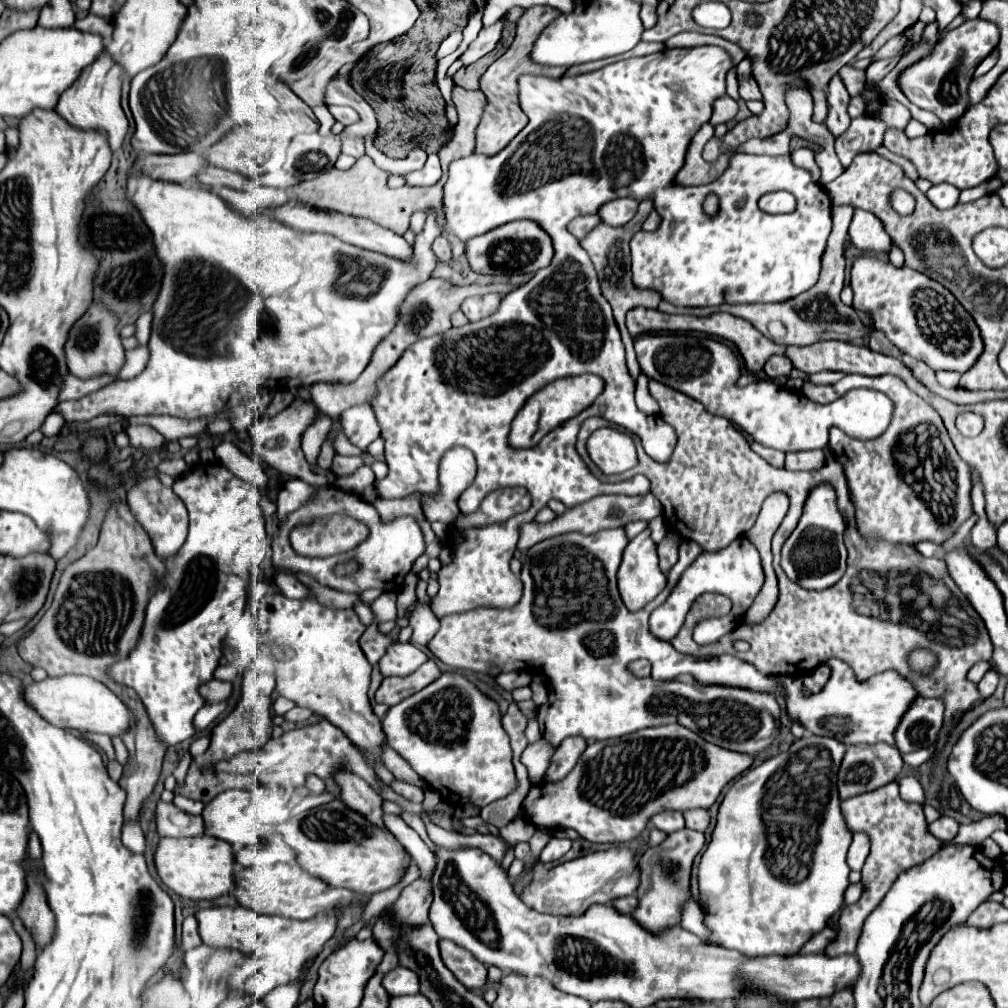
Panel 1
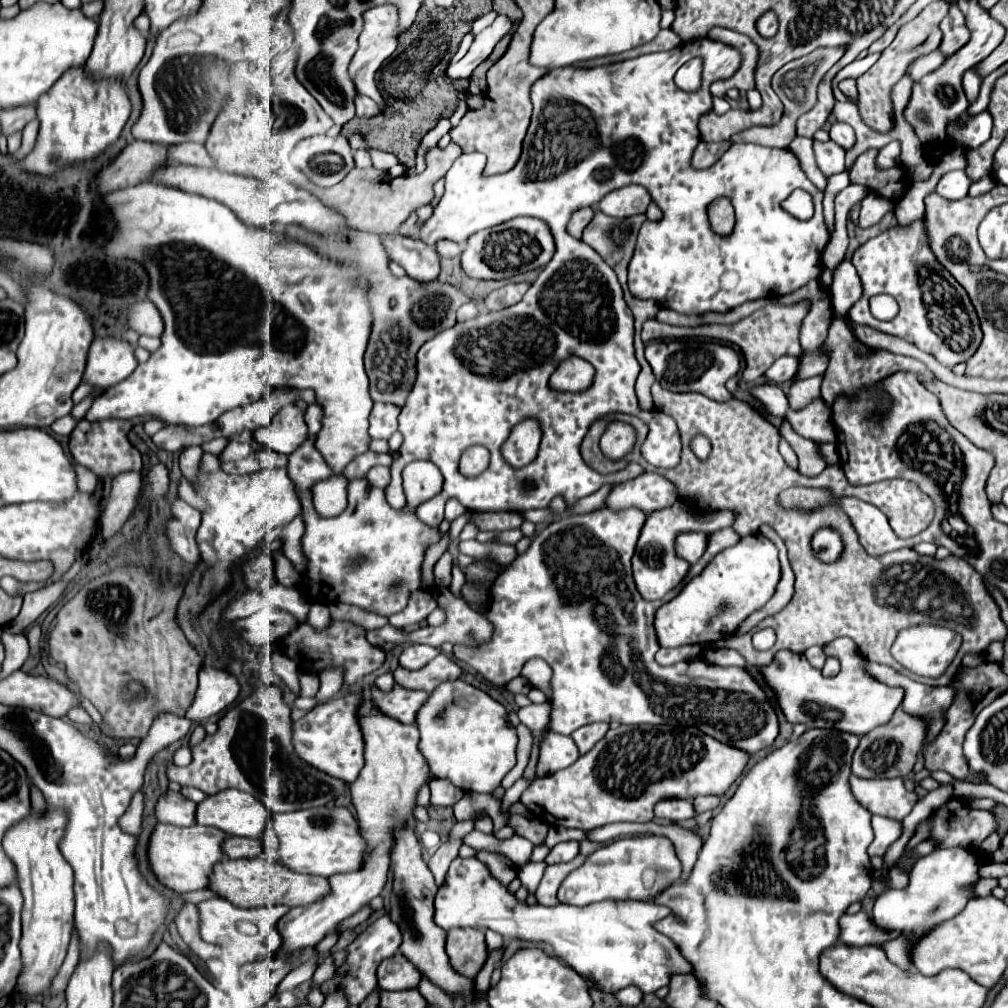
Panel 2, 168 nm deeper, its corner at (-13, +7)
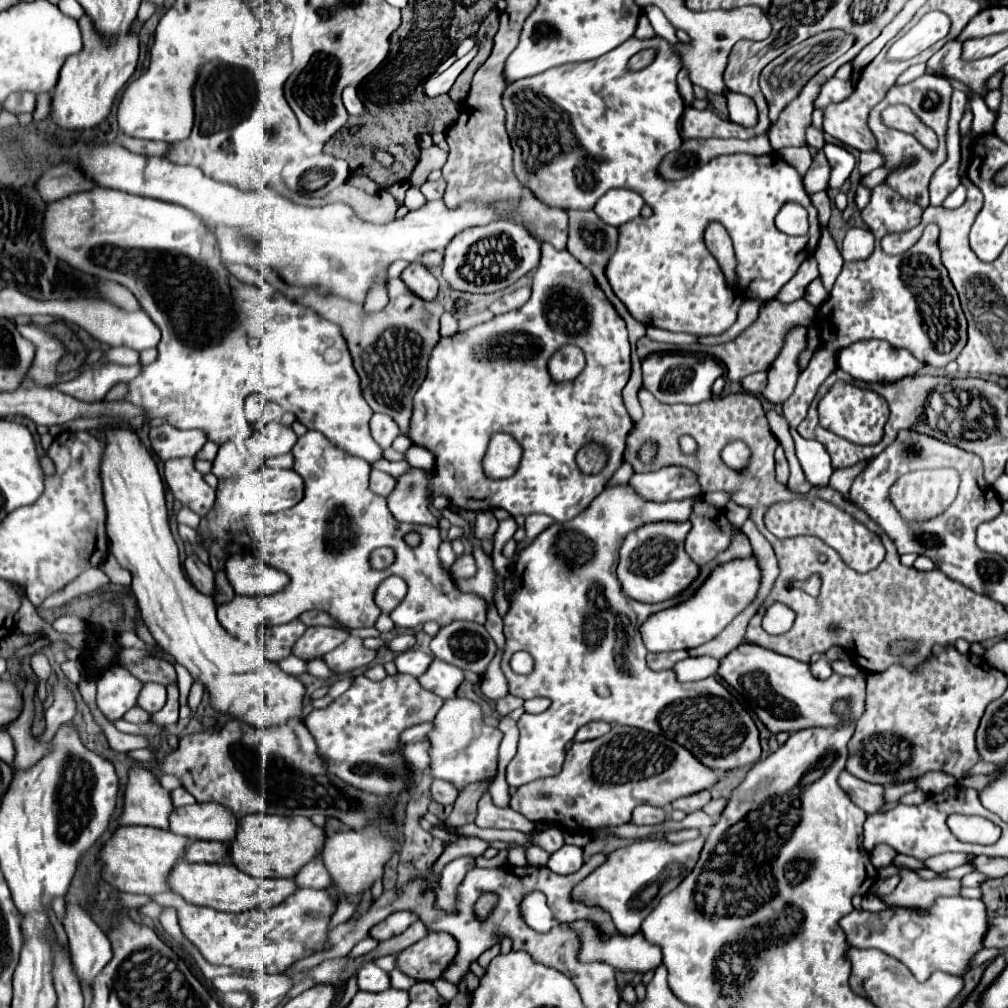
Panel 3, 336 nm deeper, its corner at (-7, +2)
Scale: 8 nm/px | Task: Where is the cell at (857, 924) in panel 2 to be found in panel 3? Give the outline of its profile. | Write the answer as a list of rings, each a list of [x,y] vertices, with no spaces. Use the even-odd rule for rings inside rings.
[[[937,897],[927,909],[891,907],[887,911],[871,913],[855,909],[839,921],[851,947],[879,949],[899,959],[919,981],[925,981],[935,971],[945,971],[963,977],[973,953],[983,949],[981,941],[987,933],[985,903],[963,897]]]

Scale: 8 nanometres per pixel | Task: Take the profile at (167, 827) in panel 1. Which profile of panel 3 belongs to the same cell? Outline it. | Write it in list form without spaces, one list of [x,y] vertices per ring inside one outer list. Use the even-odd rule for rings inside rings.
[[[131,765],[127,789],[123,795],[123,813],[119,825],[149,825],[157,829],[169,827],[169,813],[173,811],[171,793],[161,787],[159,779],[135,779],[135,775],[153,775],[141,765]]]

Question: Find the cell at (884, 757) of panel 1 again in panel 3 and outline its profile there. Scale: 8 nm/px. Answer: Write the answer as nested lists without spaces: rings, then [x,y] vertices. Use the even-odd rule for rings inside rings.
[[[955,645],[933,647],[933,655],[919,667],[909,671],[901,665],[891,665],[883,673],[867,675],[865,711],[857,719],[857,729],[849,741],[847,771],[867,783],[905,783],[927,771],[945,771],[957,779],[963,777],[977,761],[975,731],[985,707],[1007,689],[1005,673],[991,667],[977,653],[959,653]]]

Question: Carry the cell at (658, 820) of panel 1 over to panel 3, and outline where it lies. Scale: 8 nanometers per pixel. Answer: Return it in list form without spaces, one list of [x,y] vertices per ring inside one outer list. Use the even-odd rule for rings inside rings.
[[[639,805],[635,807],[635,811],[631,813],[631,821],[635,825],[659,825],[665,821],[665,811],[659,807],[651,807],[651,805]]]

